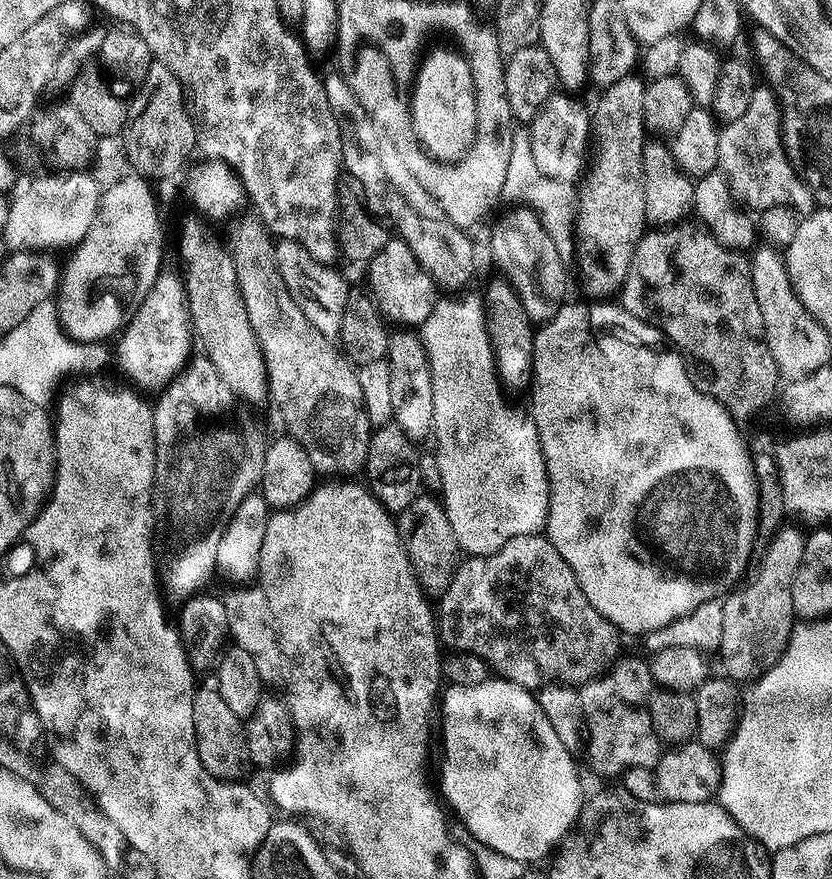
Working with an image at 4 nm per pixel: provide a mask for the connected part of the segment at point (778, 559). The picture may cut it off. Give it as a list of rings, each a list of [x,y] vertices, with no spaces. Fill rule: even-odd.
[[[781,527],[780,531],[776,533],[775,539],[767,543],[768,550],[760,560],[760,569],[757,570],[756,577],[748,585],[745,583],[723,597],[722,642],[718,649],[718,657],[720,656],[725,670],[728,671],[725,672],[727,679],[733,682],[761,680],[780,661],[782,654],[788,648],[788,640],[792,637],[794,617],[796,616],[792,601],[792,583],[794,574],[798,574],[798,566],[802,562],[806,536],[805,533],[799,532],[799,530],[801,531],[799,527],[796,527],[797,529],[788,527]]]

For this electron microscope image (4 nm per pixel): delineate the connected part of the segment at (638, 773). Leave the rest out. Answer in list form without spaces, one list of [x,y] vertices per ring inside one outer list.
[[[689,742],[665,751],[655,768],[631,768],[622,777],[622,787],[634,798],[662,804],[706,804],[719,793],[721,761],[713,749]]]

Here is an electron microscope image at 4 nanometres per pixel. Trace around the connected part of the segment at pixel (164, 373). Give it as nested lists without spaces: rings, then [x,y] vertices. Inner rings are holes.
[[[161,271],[146,298],[136,307],[127,324],[115,341],[114,360],[140,388],[167,389],[184,371],[193,355],[194,333],[188,315],[188,294],[186,284],[174,273]]]

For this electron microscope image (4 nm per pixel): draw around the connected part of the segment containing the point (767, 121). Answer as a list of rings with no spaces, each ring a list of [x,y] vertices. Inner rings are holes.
[[[758,86],[745,112],[720,128],[718,158],[718,168],[728,180],[729,191],[745,209],[786,206],[800,210],[804,203],[809,203],[808,187],[784,153],[784,143],[780,140],[780,105],[767,86]]]

